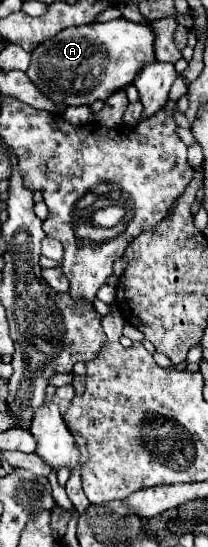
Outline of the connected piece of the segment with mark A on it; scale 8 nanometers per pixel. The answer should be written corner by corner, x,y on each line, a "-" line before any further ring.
122,17
60,31
54,39
40,43
32,51
32,63
26,73
54,103
92,105
94,101
104,101
112,93
128,87
136,79
136,73
154,59
150,23
132,23

